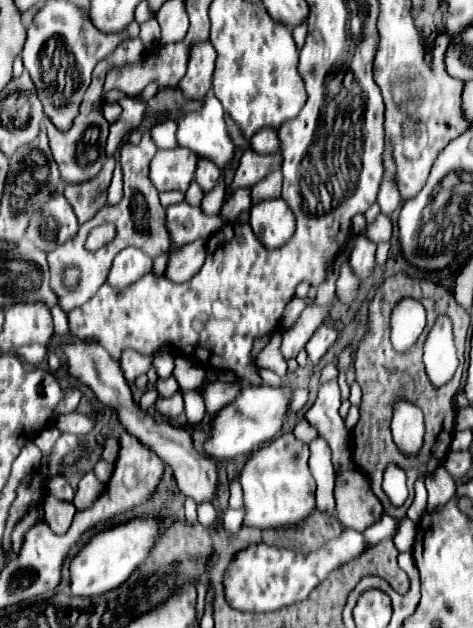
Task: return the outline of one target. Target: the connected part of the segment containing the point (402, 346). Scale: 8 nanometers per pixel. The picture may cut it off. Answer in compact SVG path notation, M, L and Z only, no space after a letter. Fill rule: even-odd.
M403 298L391 312L391 344L397 352L409 350L425 330L425 308L419 300Z

